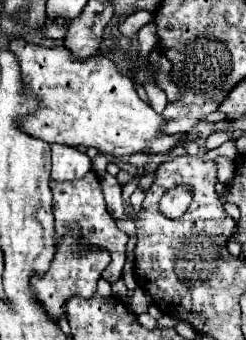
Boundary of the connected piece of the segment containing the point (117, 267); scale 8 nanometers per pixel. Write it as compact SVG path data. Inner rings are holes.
M89 171L85 177L75 181L49 181L53 191L53 217L55 217L55 243L59 243L65 235L71 233L73 225L79 225L81 245L85 249L105 249L111 255L111 263L107 265L103 279L115 283L121 277L125 265L125 245L129 237L115 225L115 219L109 215L105 207L105 199L101 193L101 179L95 171Z

